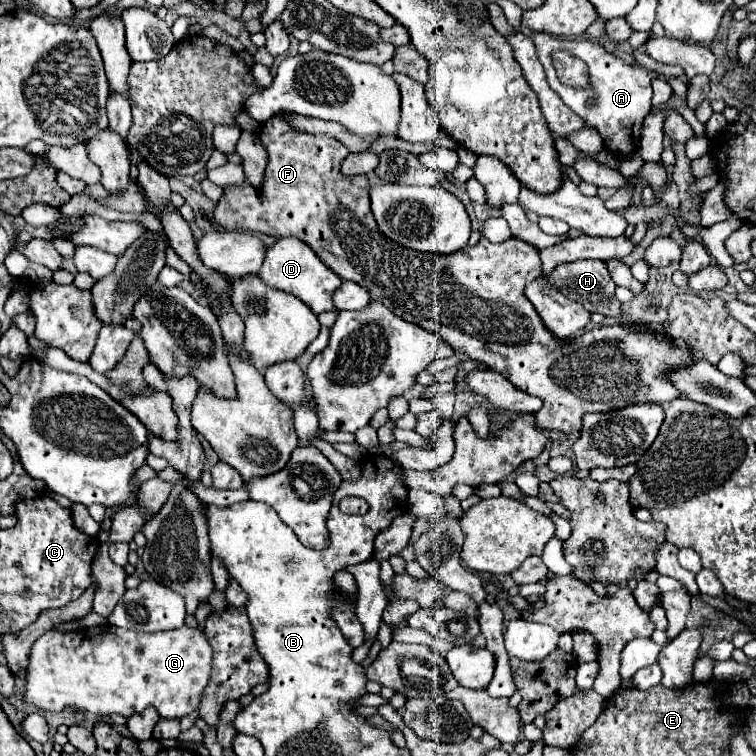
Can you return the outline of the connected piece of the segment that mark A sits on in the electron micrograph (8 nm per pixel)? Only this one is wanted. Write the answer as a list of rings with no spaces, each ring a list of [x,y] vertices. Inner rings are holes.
[[[535,31],[531,35],[531,39],[537,49],[537,57],[543,65],[543,71],[547,75],[549,87],[563,99],[565,105],[569,105],[571,111],[575,111],[577,115],[587,119],[589,125],[597,127],[597,131],[603,137],[605,147],[609,151],[613,151],[619,157],[631,155],[639,147],[641,125],[643,125],[643,119],[651,111],[653,89],[651,89],[649,73],[643,67],[635,67],[635,65],[625,63],[623,59],[609,53],[601,43],[591,41],[591,39],[565,39],[565,37],[557,37],[553,33],[545,33],[545,31]],[[557,49],[565,49],[565,51],[573,53],[575,57],[581,57],[587,63],[589,75],[591,75],[591,85],[593,85],[591,91],[571,89],[571,87],[565,87],[559,83],[559,79],[555,75],[553,61],[551,61],[551,53]],[[591,101],[593,101],[593,105],[589,107]]]

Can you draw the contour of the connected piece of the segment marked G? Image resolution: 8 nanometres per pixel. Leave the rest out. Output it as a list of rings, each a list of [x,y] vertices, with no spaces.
[[[93,627],[93,629],[79,629],[73,633],[57,633],[55,629],[47,631],[45,635],[41,635],[29,655],[29,667],[27,667],[27,685],[25,685],[25,699],[41,709],[47,711],[63,711],[63,709],[79,709],[79,711],[89,711],[95,715],[113,715],[119,713],[123,717],[131,717],[133,713],[141,713],[147,705],[153,705],[161,717],[183,717],[189,715],[191,711],[197,709],[199,701],[201,701],[201,691],[209,681],[209,669],[211,669],[211,645],[207,643],[205,635],[199,629],[191,629],[191,627],[181,627],[181,629],[171,629],[171,631],[159,631],[159,633],[137,633],[137,631],[127,631],[127,629],[119,629],[119,627]]]

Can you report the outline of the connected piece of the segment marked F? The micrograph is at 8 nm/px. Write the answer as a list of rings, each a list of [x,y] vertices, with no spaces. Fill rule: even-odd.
[[[275,115],[263,123],[255,135],[267,151],[263,183],[257,189],[245,179],[239,185],[225,187],[225,195],[215,209],[217,223],[227,229],[295,237],[307,243],[341,279],[355,281],[367,289],[375,301],[383,301],[395,315],[435,333],[439,339],[451,343],[457,353],[465,353],[469,359],[499,371],[525,393],[541,397],[543,407],[535,413],[541,429],[555,429],[569,435],[581,431],[585,413],[607,413],[631,403],[667,403],[683,395],[669,379],[669,371],[691,367],[695,355],[687,343],[677,343],[663,331],[631,331],[623,325],[613,325],[587,331],[581,337],[581,345],[573,339],[555,341],[555,337],[543,329],[539,315],[535,315],[533,305],[523,295],[525,285],[541,275],[539,253],[529,243],[515,237],[503,243],[491,243],[487,237],[481,237],[475,247],[465,247],[451,255],[413,253],[379,233],[369,207],[367,177],[345,177],[341,173],[341,161],[349,155],[349,149],[335,141],[335,137],[297,131],[283,115]]]

